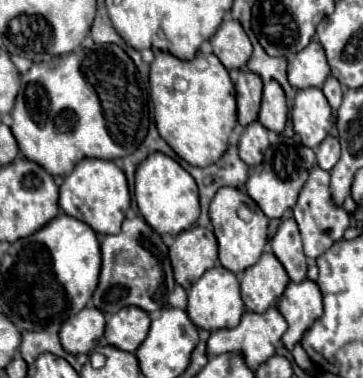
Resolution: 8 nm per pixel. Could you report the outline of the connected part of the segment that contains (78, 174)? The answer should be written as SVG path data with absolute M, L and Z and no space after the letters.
M83 159L75 165L73 173L67 175L63 185L59 187L59 207L67 215L87 223L99 235L119 233L129 205L131 205L131 195L127 189L125 173L113 161Z

